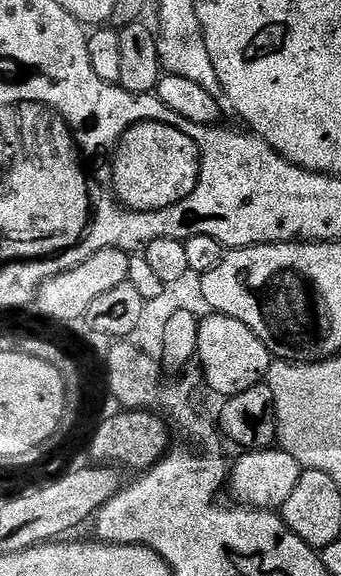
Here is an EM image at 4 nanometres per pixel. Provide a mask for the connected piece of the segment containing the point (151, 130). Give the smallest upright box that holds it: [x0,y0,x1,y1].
[111,121,201,213]

